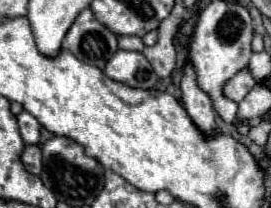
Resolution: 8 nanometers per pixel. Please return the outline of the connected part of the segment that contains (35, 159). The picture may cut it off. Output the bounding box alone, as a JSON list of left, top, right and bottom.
[22,145,42,175]

